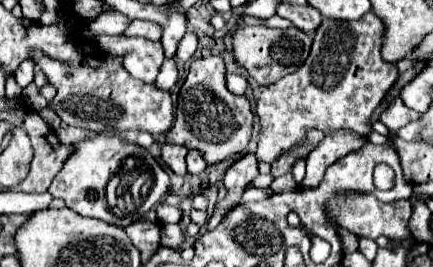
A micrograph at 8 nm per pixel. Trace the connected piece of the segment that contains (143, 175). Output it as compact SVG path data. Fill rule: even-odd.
M97 136L77 144L77 152L53 178L49 194L53 198L65 200L65 206L81 216L99 218L125 228L127 224L145 218L149 208L161 202L167 188L167 172L163 172L163 168L145 148L125 144L121 138Z

